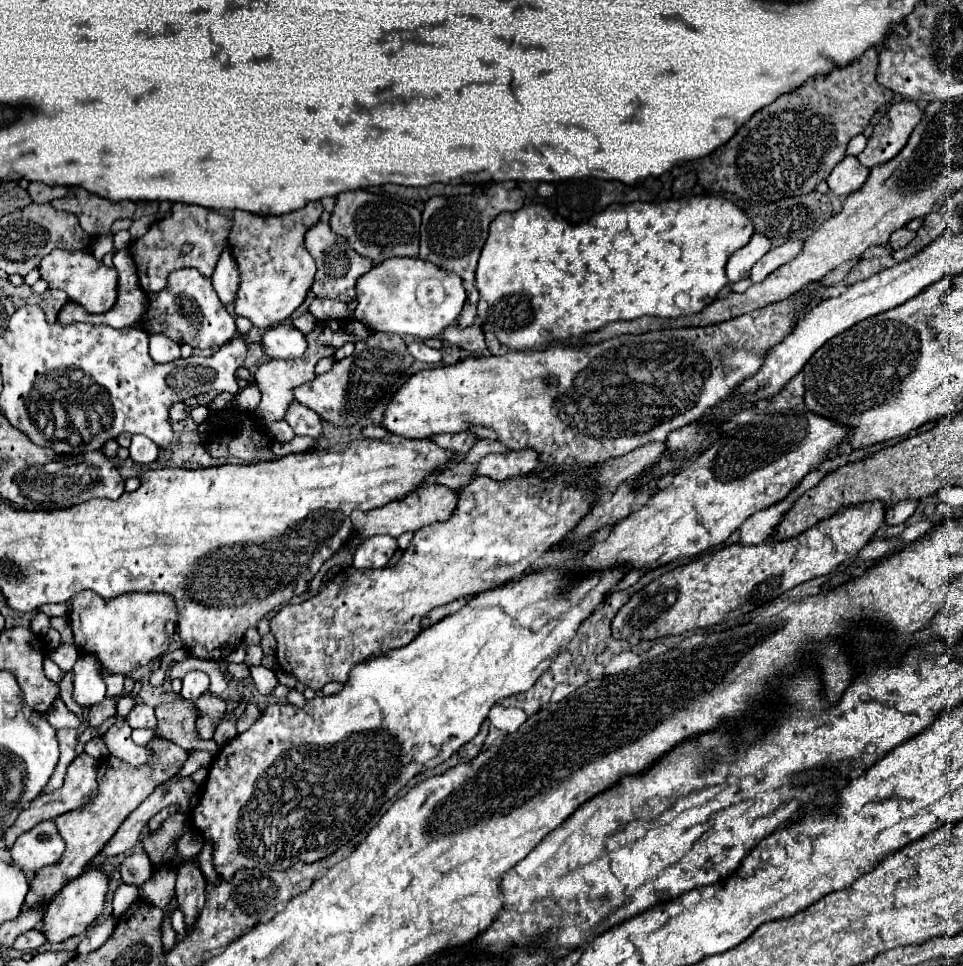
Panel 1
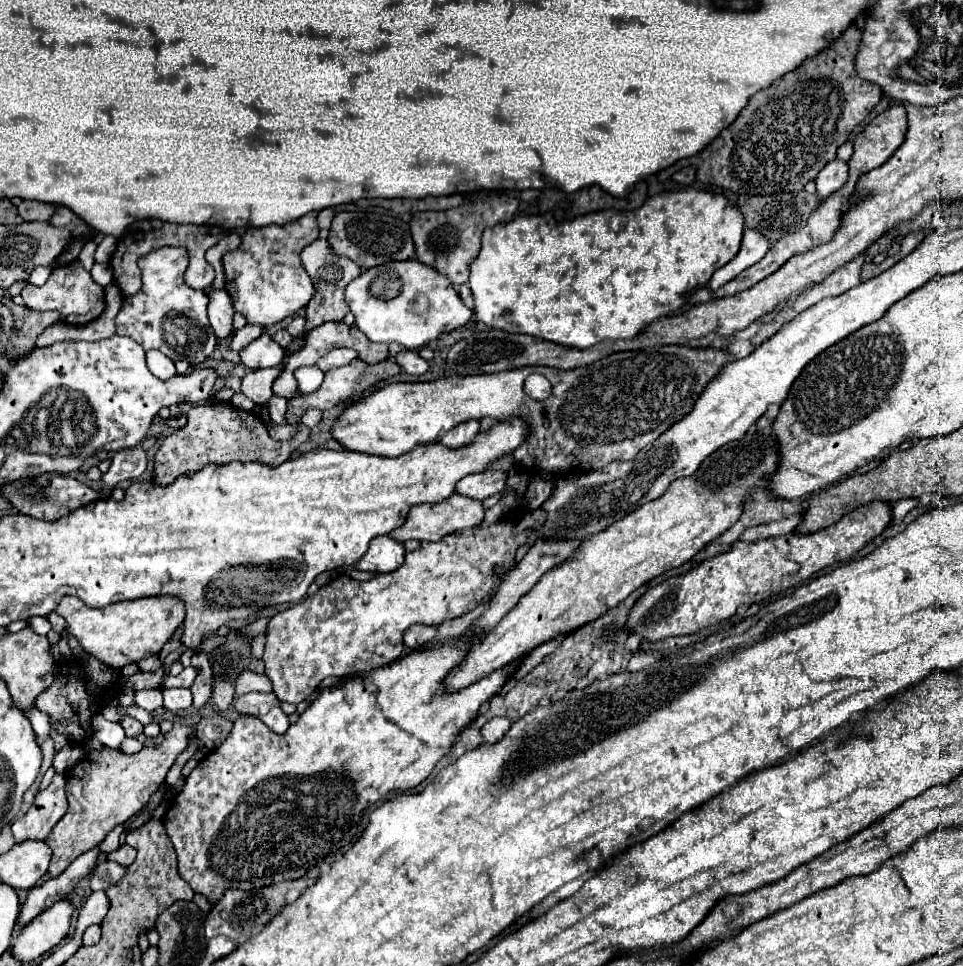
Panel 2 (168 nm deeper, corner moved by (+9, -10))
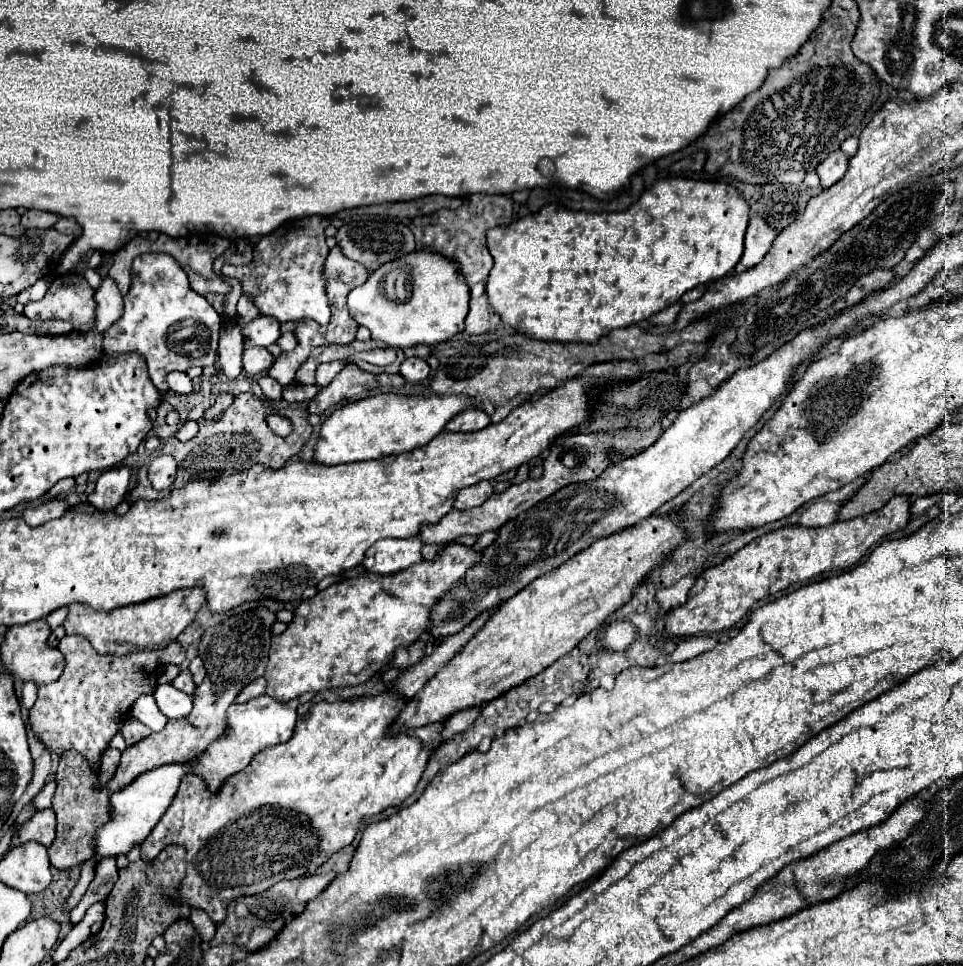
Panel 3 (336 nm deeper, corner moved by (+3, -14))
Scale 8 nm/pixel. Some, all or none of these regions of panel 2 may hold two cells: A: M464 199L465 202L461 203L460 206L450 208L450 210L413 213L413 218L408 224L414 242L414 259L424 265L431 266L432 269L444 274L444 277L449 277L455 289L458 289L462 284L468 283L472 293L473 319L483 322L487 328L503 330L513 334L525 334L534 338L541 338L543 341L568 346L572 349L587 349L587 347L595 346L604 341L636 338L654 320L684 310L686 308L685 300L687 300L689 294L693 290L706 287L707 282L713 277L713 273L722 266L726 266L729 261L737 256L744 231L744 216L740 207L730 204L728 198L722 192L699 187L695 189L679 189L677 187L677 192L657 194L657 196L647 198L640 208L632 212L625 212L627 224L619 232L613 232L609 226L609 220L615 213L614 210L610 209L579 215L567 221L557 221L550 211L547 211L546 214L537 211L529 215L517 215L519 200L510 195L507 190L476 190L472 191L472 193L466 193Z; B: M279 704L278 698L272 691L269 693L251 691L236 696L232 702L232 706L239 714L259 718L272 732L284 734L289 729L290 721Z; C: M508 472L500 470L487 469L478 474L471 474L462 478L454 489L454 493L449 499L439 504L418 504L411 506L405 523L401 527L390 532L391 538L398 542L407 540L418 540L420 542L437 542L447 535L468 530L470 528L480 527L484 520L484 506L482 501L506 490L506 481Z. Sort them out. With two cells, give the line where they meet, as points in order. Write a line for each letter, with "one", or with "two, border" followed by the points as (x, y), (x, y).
A: two, border (517, 215), (504, 222), (498, 221), (481, 234), (481, 247), (469, 264), (468, 282)
B: one
C: two, border (454, 493), (456, 492), (481, 501)

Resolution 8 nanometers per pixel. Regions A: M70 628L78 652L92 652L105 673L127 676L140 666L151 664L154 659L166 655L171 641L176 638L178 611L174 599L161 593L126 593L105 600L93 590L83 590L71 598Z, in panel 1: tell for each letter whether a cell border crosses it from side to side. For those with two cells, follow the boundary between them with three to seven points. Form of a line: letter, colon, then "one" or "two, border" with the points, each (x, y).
A: one

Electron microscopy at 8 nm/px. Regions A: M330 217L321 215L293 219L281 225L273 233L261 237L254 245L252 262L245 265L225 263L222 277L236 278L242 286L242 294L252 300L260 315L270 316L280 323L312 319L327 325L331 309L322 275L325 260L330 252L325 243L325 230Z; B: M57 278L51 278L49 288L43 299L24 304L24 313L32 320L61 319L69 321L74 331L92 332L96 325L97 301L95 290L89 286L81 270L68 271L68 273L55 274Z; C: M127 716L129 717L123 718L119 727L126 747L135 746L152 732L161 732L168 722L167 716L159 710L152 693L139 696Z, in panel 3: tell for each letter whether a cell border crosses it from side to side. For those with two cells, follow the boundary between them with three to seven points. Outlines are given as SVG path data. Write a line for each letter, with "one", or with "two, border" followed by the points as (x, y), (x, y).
A: one
B: one
C: two, border (128, 717), (138, 719), (152, 731)

